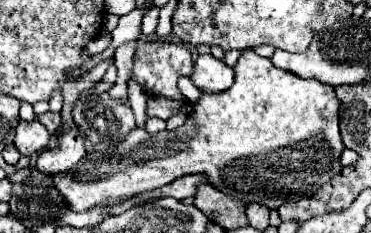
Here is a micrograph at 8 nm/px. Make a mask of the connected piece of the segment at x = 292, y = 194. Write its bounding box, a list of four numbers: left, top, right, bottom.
[54,48,344,210]

